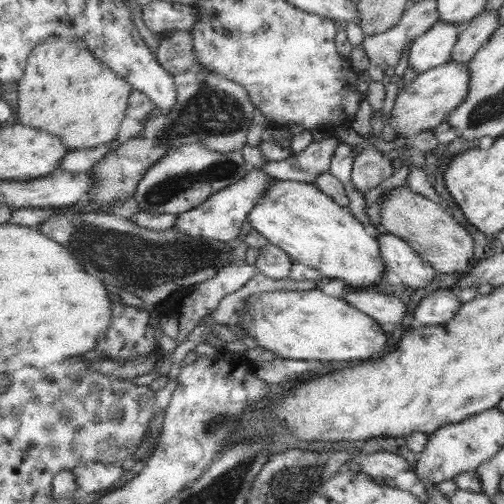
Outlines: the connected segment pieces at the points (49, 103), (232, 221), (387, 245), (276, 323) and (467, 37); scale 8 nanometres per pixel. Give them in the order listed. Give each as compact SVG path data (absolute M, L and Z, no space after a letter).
M55 35L45 40L43 44L37 44L36 49L29 56L28 67L25 69L23 78L16 85L18 121L22 125L60 136L69 150L99 147L114 141L121 128L121 122L128 117L126 112L129 109L129 98L131 98L131 92L136 89L125 77L117 75L97 55L93 55L84 40L80 38L66 40Z
M252 168L241 180L224 186L221 190L209 194L201 204L179 214L177 224L173 229L183 231L189 236L201 236L205 238L228 241L239 236L240 224L248 216L253 204L265 196L265 190L269 184L273 184L274 178L267 175L263 169Z
M383 232L375 235L375 239L385 270L396 274L401 284L417 290L425 288L435 278L436 270L400 238Z
M318 287L308 290L273 290L252 294L245 304L235 309L232 320L245 331L247 337L257 341L258 346L270 350L277 358L291 360L345 360L357 362L379 356L391 349L395 334L381 327L375 319L349 305L343 299L325 295Z
M497 10L481 11L471 18L452 47L452 60L467 63L483 44L489 41L492 32L502 25Z

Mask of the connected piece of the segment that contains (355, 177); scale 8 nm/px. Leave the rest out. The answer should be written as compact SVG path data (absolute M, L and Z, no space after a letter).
M349 126L337 129L336 136L341 143L359 148L359 153L353 158L353 166L349 172L351 183L355 185L357 191L363 193L370 188L375 188L382 180L393 174L391 159L385 158L381 150L375 150L373 144L365 141Z

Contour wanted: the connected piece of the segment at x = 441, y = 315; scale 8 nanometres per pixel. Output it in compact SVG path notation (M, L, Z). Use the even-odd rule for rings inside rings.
M437 289L419 300L413 318L422 325L441 324L453 318L460 303L452 289Z

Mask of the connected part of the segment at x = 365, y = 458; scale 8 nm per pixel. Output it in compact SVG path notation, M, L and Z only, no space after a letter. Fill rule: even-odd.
M375 452L374 454L361 454L356 457L356 463L359 464L360 472L369 475L371 478L378 476L381 479L394 479L397 474L412 471L409 468L409 462L391 454L391 452Z

